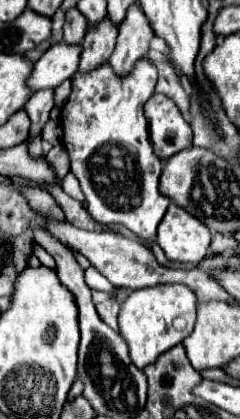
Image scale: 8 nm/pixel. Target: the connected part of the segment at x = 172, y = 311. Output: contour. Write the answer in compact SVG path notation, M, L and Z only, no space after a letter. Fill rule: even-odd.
M155 285L133 291L119 311L121 337L129 347L129 357L135 367L145 369L155 363L161 353L181 343L195 327L197 297L187 285Z

